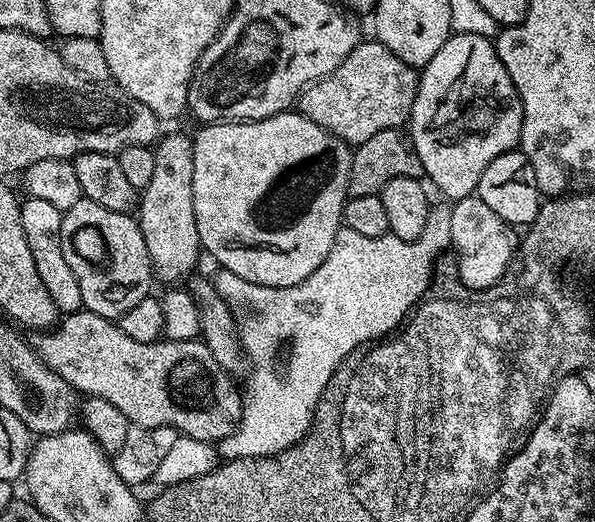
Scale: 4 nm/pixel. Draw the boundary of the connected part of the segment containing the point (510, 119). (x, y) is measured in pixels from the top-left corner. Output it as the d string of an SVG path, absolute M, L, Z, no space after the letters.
M453 33L446 44L434 52L434 60L426 63L419 76L420 83L410 119L410 137L420 154L427 181L432 181L448 197L445 199L473 197L482 172L486 172L486 164L520 145L522 104L514 88L514 80L510 80L510 72L506 72L506 66L496 55L493 39L457 33Z

